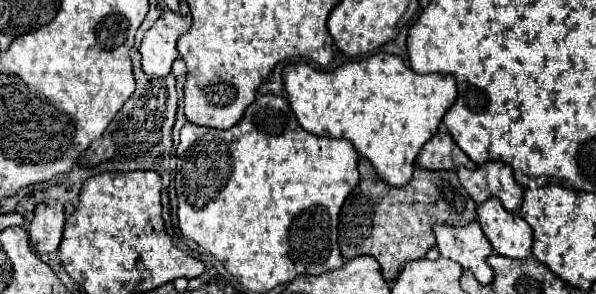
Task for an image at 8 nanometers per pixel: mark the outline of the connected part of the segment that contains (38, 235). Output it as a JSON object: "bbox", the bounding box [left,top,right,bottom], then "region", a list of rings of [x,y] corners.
{"bbox":[28,201,64,255],"region":[[[58,201],[38,203],[34,209],[34,219],[28,227],[32,249],[40,255],[52,253],[62,241],[64,227],[64,207]]]}

